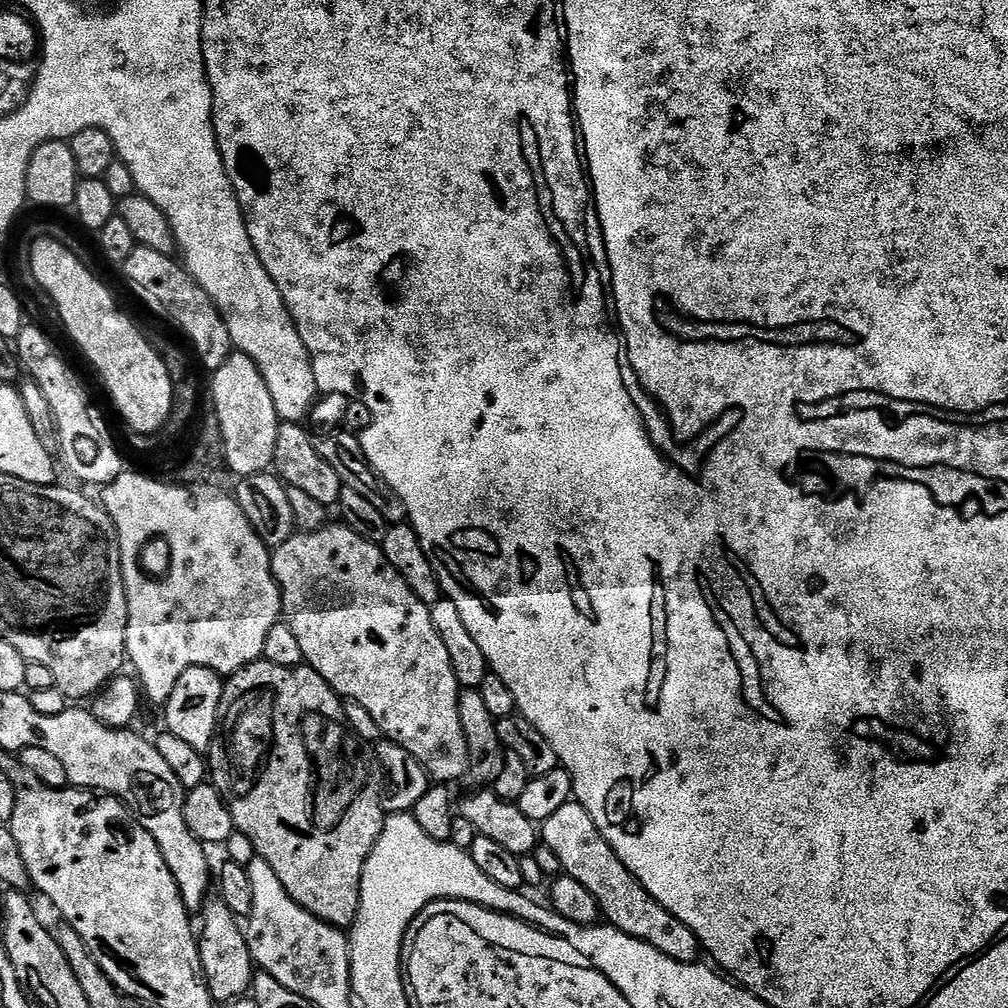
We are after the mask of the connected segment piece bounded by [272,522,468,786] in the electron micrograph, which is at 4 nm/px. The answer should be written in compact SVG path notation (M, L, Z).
M329 522L313 532L297 531L286 542L279 544L272 552L272 576L280 588L283 619L290 626L290 630L294 630L294 635L302 645L304 664L322 674L322 678L336 691L337 696L345 701L356 700L358 706L366 706L370 718L378 722L381 733L391 743L402 746L402 750L409 752L426 769L433 781L444 786L451 785L451 780L463 781L468 774L468 743L460 721L460 683L456 681L450 654L446 654L446 646L442 646L442 638L438 638L438 630L434 630L431 607L423 604L414 594L414 590L406 586L402 574L398 574L398 570L394 570L394 566L390 566L390 562L384 557L383 547L371 544L366 538L354 534L354 530L347 528L343 522Z

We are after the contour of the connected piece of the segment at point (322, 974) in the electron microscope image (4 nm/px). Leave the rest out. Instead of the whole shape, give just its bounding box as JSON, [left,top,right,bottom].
[246,858,353,1006]

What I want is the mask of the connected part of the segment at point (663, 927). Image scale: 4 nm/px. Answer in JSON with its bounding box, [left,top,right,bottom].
[542,802,701,964]

